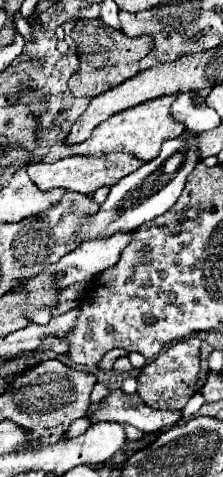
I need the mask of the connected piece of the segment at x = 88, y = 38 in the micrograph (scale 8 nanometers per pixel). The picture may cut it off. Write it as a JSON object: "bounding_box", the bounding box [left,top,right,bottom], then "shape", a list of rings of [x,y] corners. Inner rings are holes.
{"bounding_box":[68,20,152,98],"shape":[[[76,20],[70,36],[76,44],[78,60],[80,60],[78,72],[68,80],[68,88],[74,96],[94,98],[94,96],[118,86],[126,78],[132,78],[136,72],[140,72],[138,60],[144,58],[148,54],[148,50],[152,48],[150,36],[144,34],[138,38],[130,38],[130,36],[122,34],[120,30],[106,26],[100,20]]]}

